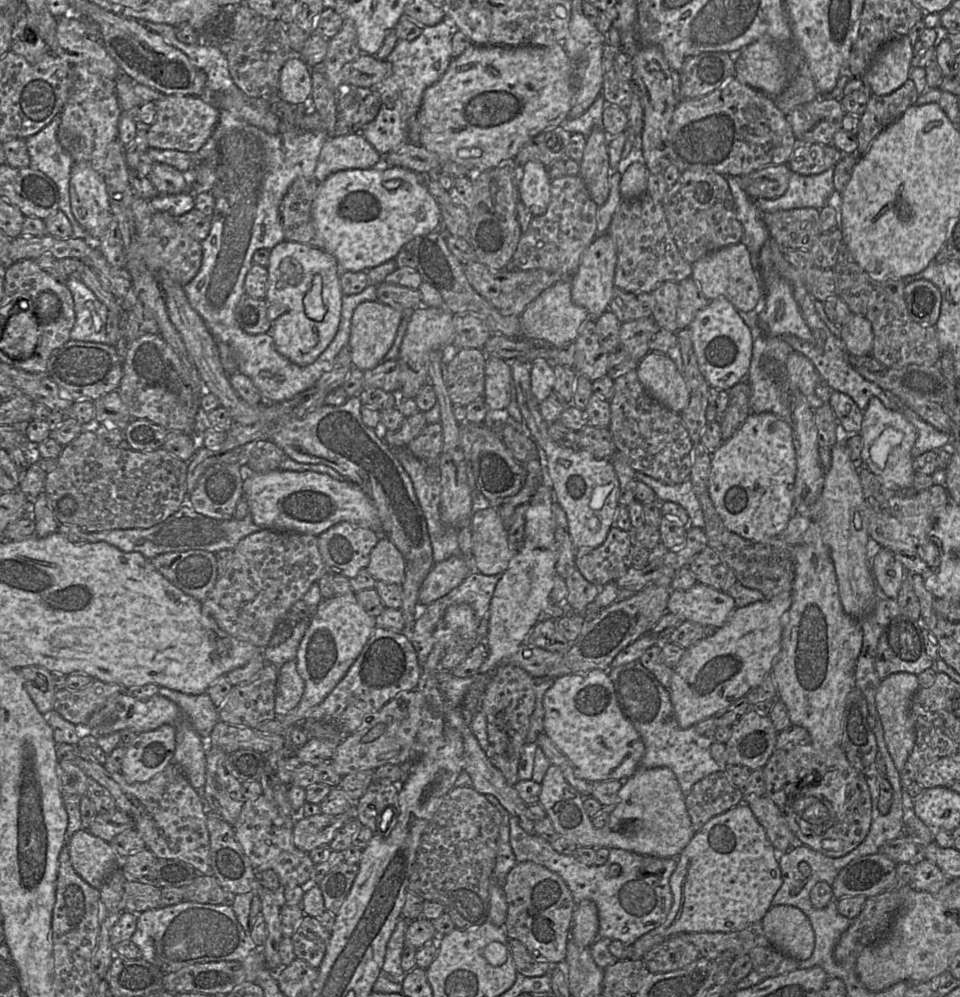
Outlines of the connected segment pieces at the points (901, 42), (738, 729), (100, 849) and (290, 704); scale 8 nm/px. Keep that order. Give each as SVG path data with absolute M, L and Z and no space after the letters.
M907 35L892 39L881 48L863 74L864 83L870 86L873 94L892 93L909 78L913 56L913 44Z
M754 708L749 709L731 726L731 735L725 743L725 764L741 765L751 771L763 769L775 750L778 731L769 716L760 715Z
M81 828L67 840L71 863L75 871L91 886L100 889L114 869L121 866L121 858L111 844Z
M295 660L289 661L279 669L275 712L285 716L300 703L305 690L304 679L298 672Z

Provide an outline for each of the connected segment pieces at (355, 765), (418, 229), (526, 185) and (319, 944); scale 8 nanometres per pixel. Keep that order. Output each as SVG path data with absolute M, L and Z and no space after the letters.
M414 689L398 694L378 712L366 717L360 729L345 736L338 744L331 758L337 773L344 777L361 770L375 770L386 764L405 763L420 727L423 704L423 694Z
M381 165L335 172L318 185L312 217L323 250L337 261L341 272L367 271L394 259L404 245L442 227L442 212L424 183L424 175L403 167Z
M529 161L523 166L522 179L518 183L520 201L533 216L545 214L551 197L551 179L547 167L540 162Z
M305 915L292 936L296 958L306 961L318 970L326 953L331 932L328 932L319 919Z

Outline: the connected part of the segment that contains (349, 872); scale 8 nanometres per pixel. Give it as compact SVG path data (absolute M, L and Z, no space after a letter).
M345 860L333 867L318 884L324 899L325 909L335 916L346 899L359 870L359 864L348 864Z

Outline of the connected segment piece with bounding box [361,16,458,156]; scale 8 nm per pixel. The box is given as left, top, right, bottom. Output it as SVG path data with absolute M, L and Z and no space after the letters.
M446 16L434 26L424 26L421 34L412 41L398 40L387 57L392 65L391 75L371 86L381 96L381 108L377 116L367 123L361 134L382 156L398 150L407 141L407 122L418 112L424 91L437 82L446 72L451 60L451 40L458 31L455 24Z

